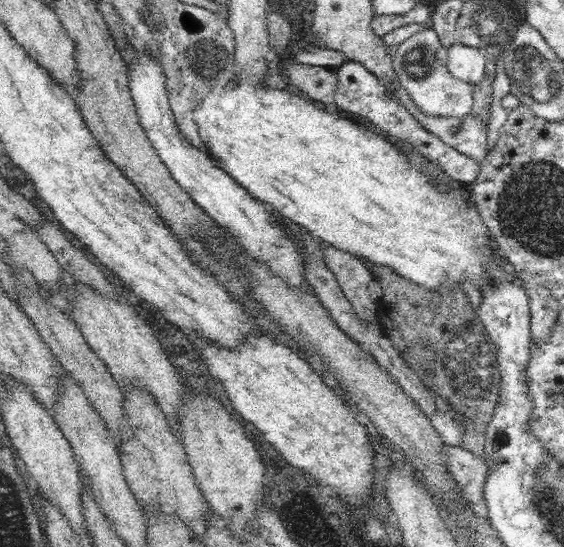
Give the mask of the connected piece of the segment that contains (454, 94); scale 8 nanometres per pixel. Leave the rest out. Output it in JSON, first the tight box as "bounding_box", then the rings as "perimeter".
{"bounding_box":[392,27,473,117],"perimeter":[[[433,27],[412,34],[392,53],[394,70],[398,80],[420,110],[432,116],[462,117],[469,114],[473,106],[473,84],[454,77],[447,68],[447,49]]]}

